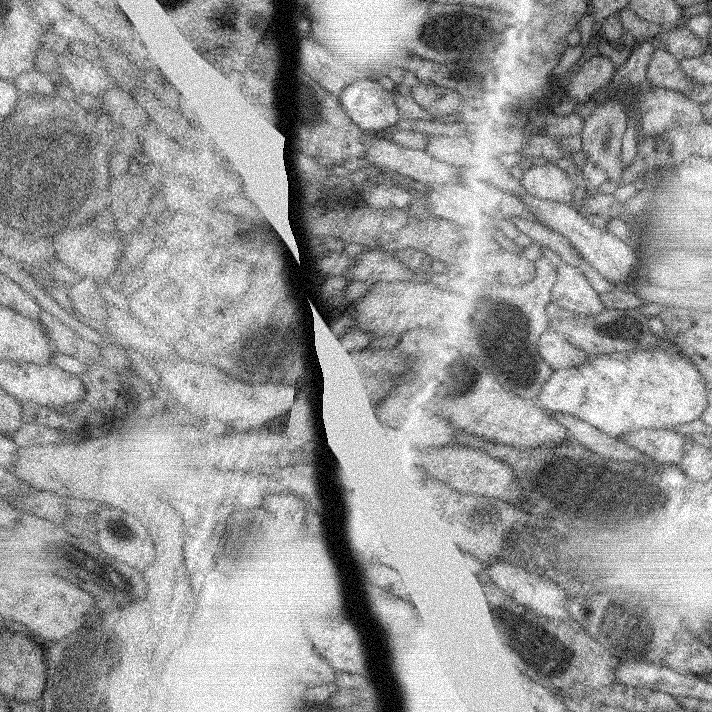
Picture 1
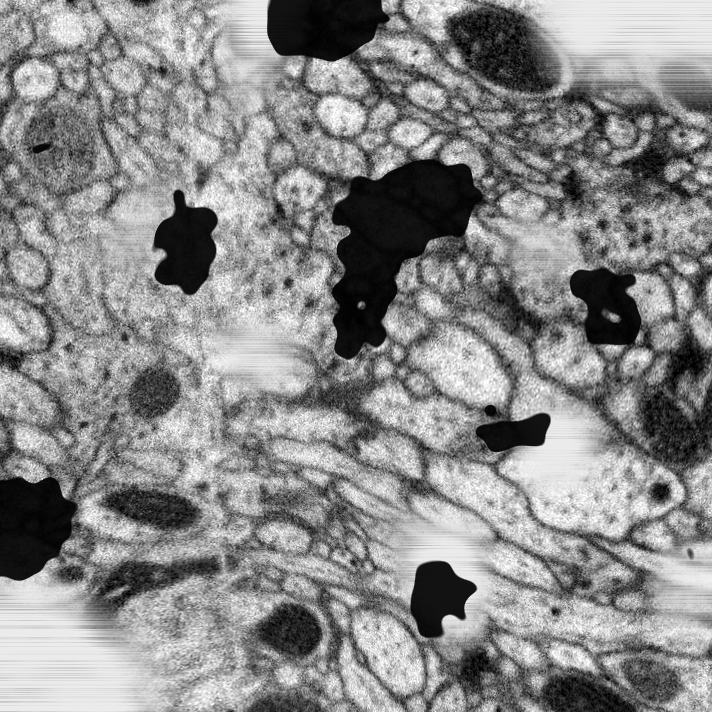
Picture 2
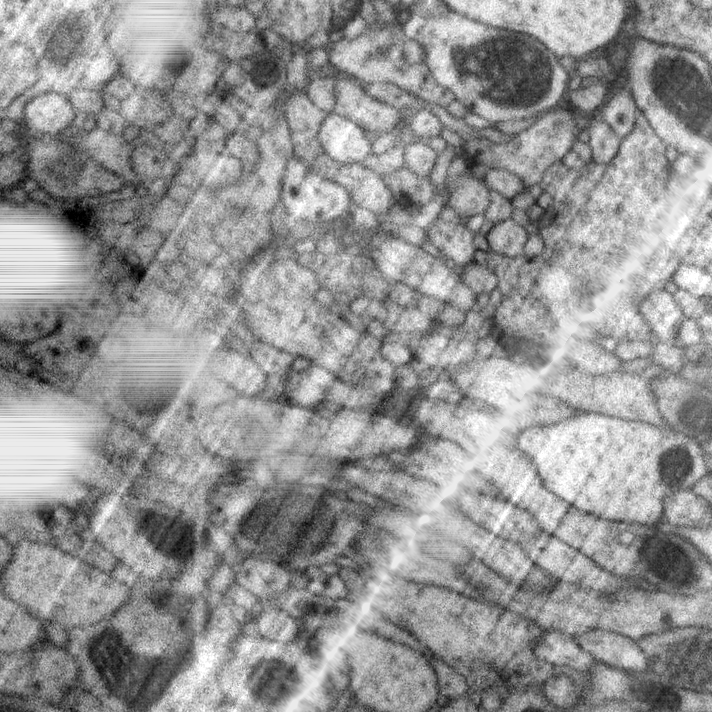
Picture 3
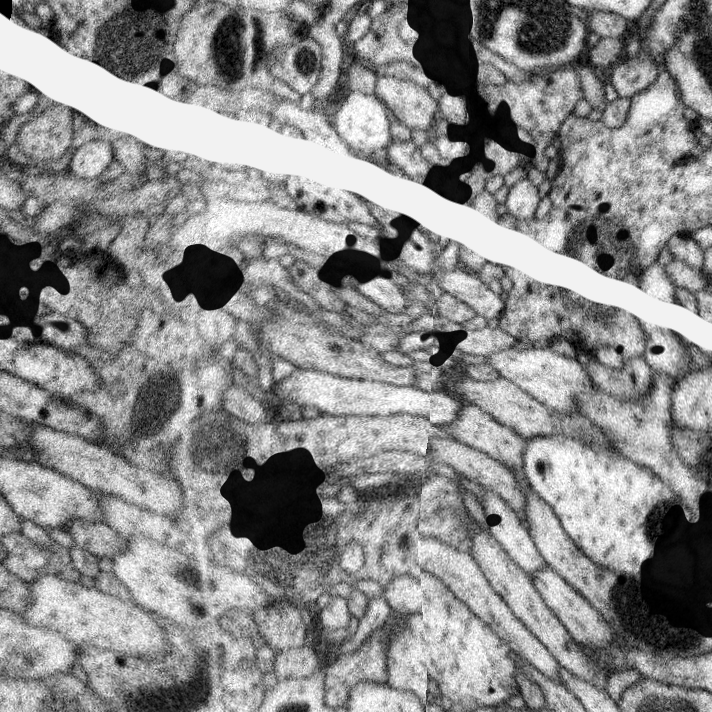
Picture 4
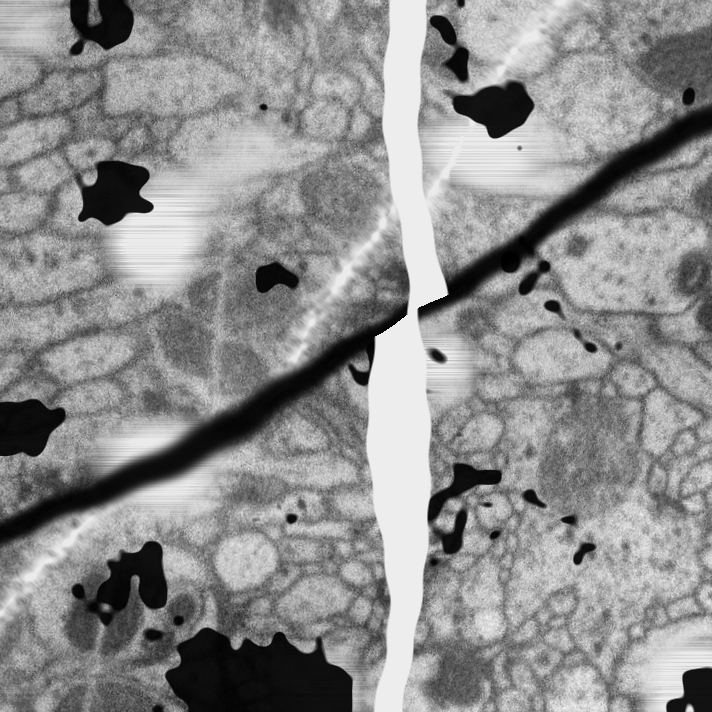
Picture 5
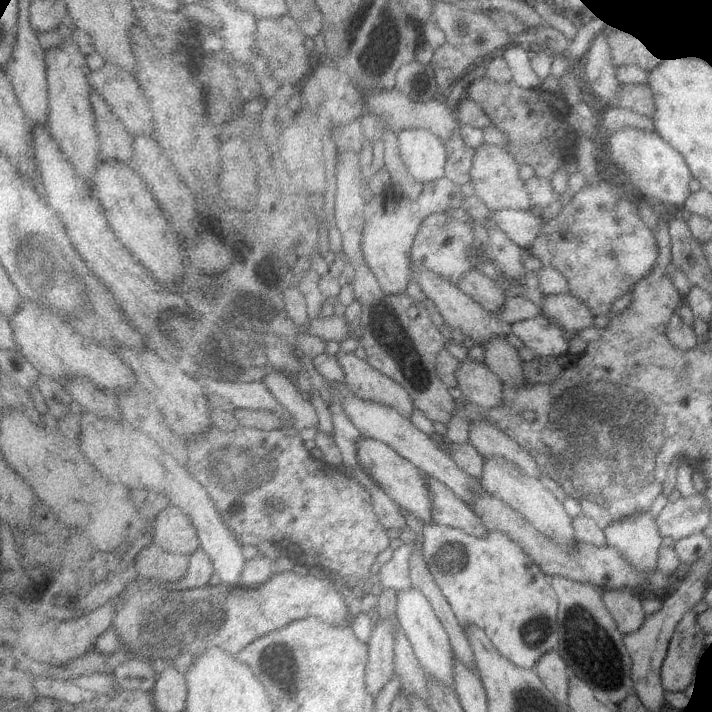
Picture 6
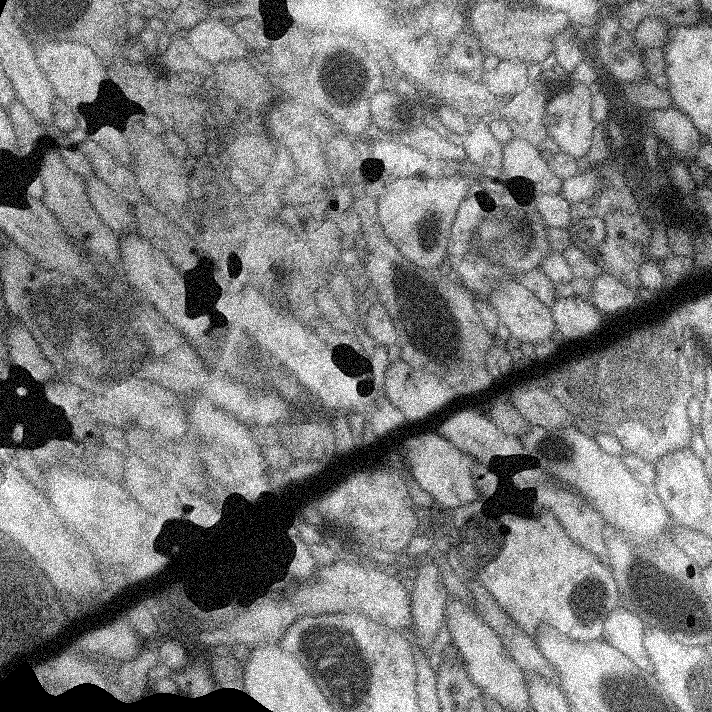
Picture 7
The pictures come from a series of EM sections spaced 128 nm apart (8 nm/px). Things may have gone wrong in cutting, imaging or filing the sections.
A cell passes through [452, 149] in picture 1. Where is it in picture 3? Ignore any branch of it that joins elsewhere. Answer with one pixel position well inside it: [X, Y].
[469, 196]

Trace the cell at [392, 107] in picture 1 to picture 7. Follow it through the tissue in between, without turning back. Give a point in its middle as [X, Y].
[403, 161]

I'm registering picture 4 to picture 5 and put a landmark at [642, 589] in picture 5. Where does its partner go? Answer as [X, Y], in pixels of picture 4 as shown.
[689, 148]

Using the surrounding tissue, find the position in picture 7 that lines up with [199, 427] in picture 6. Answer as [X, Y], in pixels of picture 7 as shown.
[240, 461]

